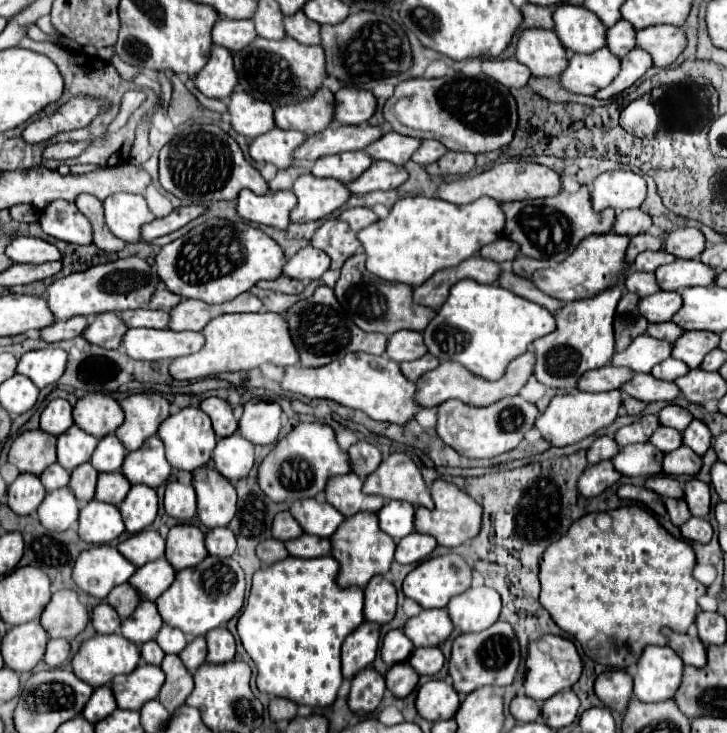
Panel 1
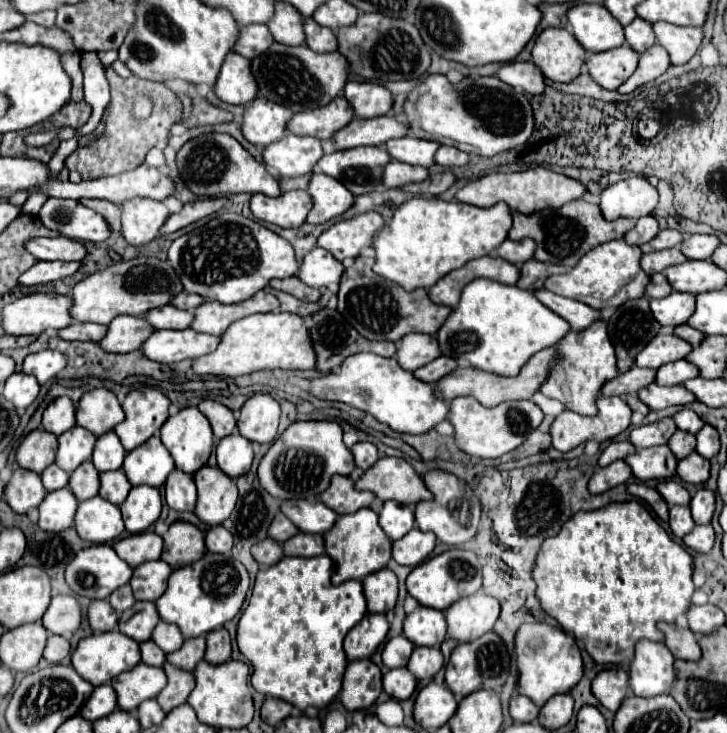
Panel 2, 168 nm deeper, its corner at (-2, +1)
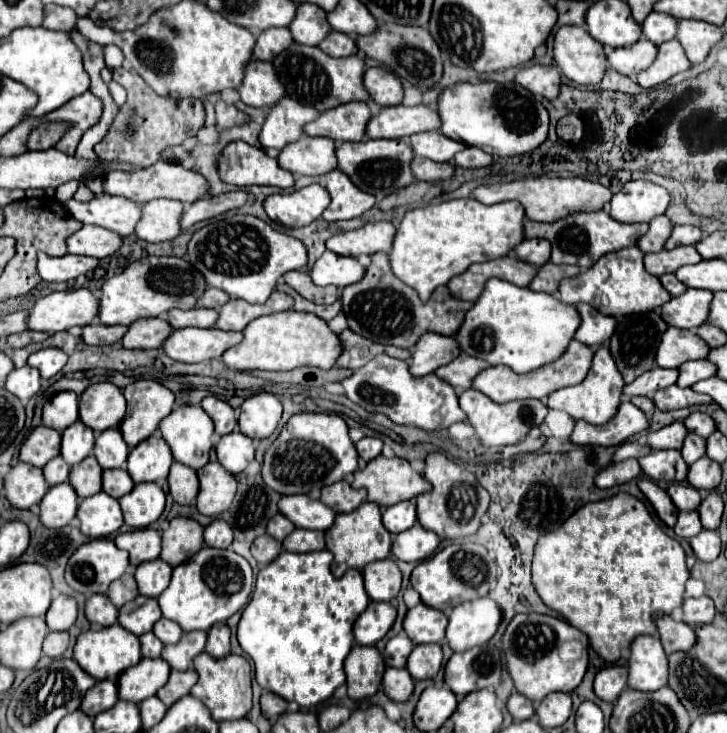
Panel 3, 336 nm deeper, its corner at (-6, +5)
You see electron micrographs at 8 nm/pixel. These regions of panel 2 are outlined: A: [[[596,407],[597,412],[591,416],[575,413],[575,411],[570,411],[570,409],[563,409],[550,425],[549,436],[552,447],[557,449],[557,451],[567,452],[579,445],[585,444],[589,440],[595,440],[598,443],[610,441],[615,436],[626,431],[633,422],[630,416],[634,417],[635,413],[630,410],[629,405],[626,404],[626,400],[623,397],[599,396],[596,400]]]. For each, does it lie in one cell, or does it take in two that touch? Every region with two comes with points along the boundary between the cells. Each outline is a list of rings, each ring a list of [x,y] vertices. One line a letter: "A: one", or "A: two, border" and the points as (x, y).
A: one

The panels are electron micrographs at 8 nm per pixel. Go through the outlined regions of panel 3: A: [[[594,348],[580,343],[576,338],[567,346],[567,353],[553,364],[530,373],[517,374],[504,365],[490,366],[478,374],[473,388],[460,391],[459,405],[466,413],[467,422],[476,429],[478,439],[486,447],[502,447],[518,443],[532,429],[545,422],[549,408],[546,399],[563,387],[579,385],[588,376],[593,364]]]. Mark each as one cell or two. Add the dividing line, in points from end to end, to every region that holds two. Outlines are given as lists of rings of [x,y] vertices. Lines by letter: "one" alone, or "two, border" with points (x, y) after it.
A: two, border (472, 388), (480, 390), (499, 403), (530, 397), (545, 401)

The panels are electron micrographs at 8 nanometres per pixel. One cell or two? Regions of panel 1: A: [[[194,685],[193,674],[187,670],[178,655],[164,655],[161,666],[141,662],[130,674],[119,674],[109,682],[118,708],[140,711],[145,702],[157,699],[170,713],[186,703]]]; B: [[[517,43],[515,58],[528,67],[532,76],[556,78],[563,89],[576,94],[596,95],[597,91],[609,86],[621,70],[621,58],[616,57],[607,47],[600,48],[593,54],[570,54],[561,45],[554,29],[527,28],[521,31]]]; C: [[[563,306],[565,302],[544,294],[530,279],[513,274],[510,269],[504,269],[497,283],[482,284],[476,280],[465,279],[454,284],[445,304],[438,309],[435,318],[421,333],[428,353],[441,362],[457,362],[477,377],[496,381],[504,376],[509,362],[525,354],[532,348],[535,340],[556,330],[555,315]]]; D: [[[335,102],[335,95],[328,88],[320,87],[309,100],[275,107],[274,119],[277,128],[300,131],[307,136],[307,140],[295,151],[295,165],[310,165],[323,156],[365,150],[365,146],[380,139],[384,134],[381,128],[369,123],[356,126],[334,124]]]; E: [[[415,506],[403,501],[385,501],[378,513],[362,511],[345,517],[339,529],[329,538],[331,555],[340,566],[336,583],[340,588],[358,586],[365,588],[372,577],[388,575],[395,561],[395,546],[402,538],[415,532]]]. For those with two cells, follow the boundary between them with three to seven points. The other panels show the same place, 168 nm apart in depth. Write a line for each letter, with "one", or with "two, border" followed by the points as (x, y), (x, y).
A: two, border (160, 666), (159, 668), (164, 674), (164, 681), (157, 693), (157, 698)
B: two, border (570, 54), (566, 69), (556, 78)
C: two, border (496, 284), (535, 301), (554, 315)
D: two, border (333, 124), (321, 132), (307, 137)
E: two, border (377, 513), (379, 527), (395, 543)

